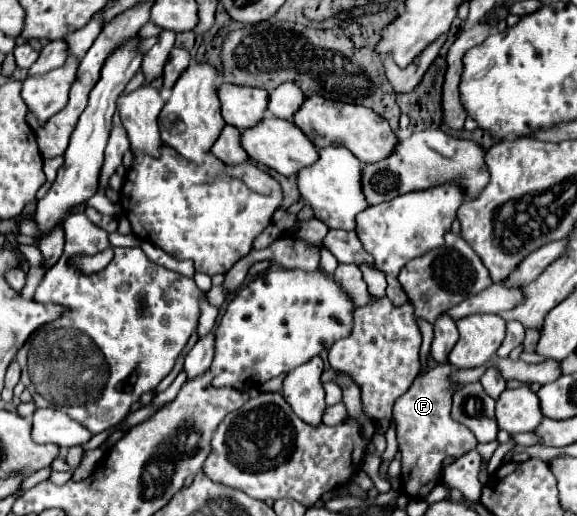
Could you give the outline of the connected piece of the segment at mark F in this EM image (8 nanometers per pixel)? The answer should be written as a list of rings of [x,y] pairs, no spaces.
[[[437,365],[425,373],[421,373],[409,391],[401,395],[395,405],[393,405],[393,419],[397,423],[397,441],[399,441],[399,451],[401,451],[401,461],[403,461],[403,493],[409,495],[411,499],[423,499],[441,479],[441,461],[447,455],[461,457],[467,451],[475,449],[477,439],[471,435],[467,427],[461,423],[455,423],[451,419],[451,395],[459,387],[451,387],[447,391],[447,375],[451,373],[451,367]]]

